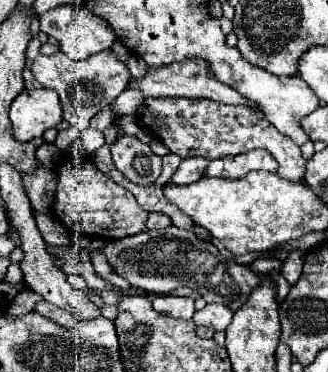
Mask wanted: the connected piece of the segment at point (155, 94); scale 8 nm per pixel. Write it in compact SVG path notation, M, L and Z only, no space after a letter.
M186 59L182 63L172 63L172 65L166 65L166 67L150 67L146 71L144 77L140 79L134 79L130 77L128 79L128 89L136 89L140 91L146 99L152 97L152 99L158 99L158 97L184 97L184 99L212 99L212 101L218 101L218 103L228 103L228 105L250 105L254 107L248 99L244 99L238 91L234 91L230 85L224 85L224 83L218 83L210 73L208 73L208 65L200 59Z

